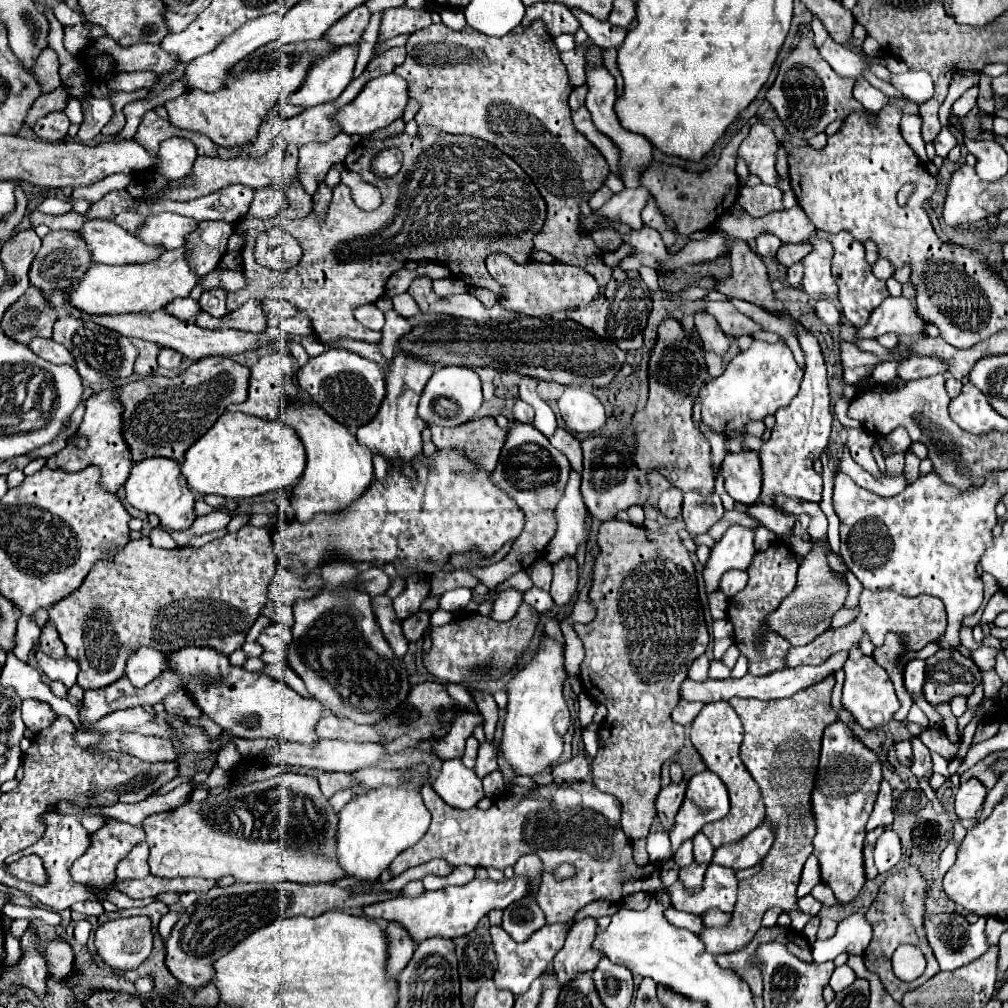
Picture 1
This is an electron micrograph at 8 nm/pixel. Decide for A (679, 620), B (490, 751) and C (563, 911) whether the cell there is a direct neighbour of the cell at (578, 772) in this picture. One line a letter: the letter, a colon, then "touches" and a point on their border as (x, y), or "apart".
A: touches (590, 768)
B: apart
C: touches (575, 780)

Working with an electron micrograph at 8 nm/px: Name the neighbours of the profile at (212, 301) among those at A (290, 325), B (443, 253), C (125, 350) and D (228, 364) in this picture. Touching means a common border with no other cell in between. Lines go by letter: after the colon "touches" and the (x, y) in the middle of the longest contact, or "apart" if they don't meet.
A: apart
B: touches (226, 302)
C: apart
D: apart

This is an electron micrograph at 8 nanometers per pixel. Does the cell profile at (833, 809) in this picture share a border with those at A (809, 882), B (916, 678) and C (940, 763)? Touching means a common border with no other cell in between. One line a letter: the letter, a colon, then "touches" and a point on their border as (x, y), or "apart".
A: touches (819, 865)
B: apart
C: apart

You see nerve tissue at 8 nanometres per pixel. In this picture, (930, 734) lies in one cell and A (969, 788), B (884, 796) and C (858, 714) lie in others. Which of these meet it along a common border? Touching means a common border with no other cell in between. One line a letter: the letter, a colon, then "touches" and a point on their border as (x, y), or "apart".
A: apart
B: apart
C: apart

